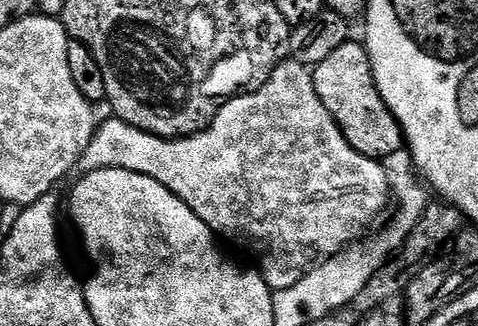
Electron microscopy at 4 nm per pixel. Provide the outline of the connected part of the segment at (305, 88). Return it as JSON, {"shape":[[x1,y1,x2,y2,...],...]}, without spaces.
{"shape":[[291,59,277,65,272,76,268,78,261,89,256,89,253,93,239,94,225,103,215,119,201,133,196,133,192,137,175,139,155,137,125,121,101,120,95,135,92,136,86,147,86,151,77,161,75,172,83,175,99,169,134,171,138,175,146,175,150,179,162,183,162,187,166,187,171,193,178,195,178,199,182,199,182,203,186,203,186,207,190,207,190,211,194,211,194,215,198,215,198,219,202,219,202,223,206,223,206,227,210,227,217,238,224,240,225,237,226,240,233,241,238,248,245,249,256,260,254,265,262,280,274,291,294,287,294,283,301,281,310,270,315,269,324,261,329,261,337,253,342,253,345,249,357,244,365,236,363,233,379,219,380,212,387,207,388,197,390,201,390,186,388,176,384,174,383,164,379,160,354,151,354,147,350,147,350,143,346,143,338,123,334,123,334,115,330,115,330,111,326,111,326,103,322,103,322,99,318,99,318,91,314,87,314,79,312,78,312,69]]}

